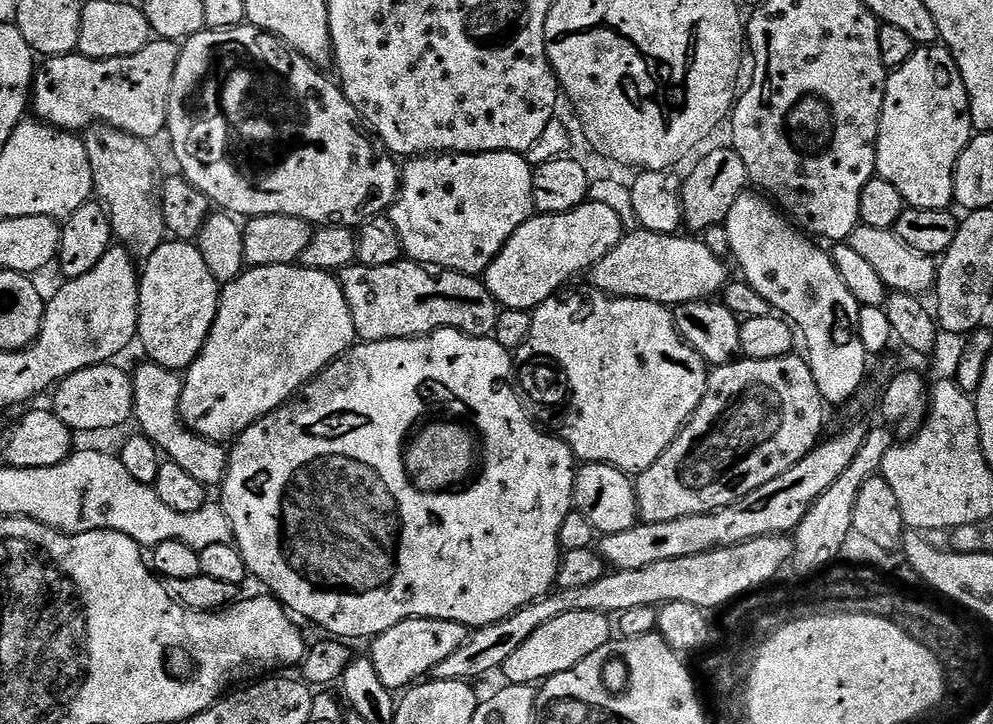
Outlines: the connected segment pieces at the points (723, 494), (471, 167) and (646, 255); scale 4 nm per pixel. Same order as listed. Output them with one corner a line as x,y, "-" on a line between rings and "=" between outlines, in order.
799,355
750,360
737,358
731,364
711,369
708,389
694,414
688,419
674,442
645,472
635,477
640,520
646,524
674,522
687,516
701,516
730,506
746,494
774,482
778,474
786,474
802,458
806,458
821,443
826,405
814,382
807,359
=
519,152
429,154
409,159
400,174
400,193
390,209
390,219
394,222
394,230
398,230
403,255
436,270
479,277
490,262
494,262
502,246
506,246
510,234
534,214
533,171
533,165
=
629,231
618,242
618,246
614,246
614,250
602,258
602,262
590,269
591,287
613,298
649,300
665,306
707,300
723,293
724,285
730,280
725,261
714,255
703,239
684,235

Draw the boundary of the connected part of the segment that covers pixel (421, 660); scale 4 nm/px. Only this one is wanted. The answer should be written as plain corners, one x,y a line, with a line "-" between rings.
403,620
398,626
390,626
382,635
371,641
372,652
370,658
374,662
374,671
382,682
382,686
393,690
407,690
417,682
423,681
449,654
454,654
462,642
466,642
470,635
470,629
465,624
450,622
449,620

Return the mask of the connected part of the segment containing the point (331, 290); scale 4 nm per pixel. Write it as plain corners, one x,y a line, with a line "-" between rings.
299,263
248,268
237,280
231,280
230,283
223,285
220,294
220,308
216,312
214,326
202,346
200,357
186,369
186,379
183,381
178,401
179,419
184,421
186,427
191,428
192,431
197,432
200,436
205,436
207,440
217,442
231,441
239,436
240,433
246,431
251,424
261,420
266,414
270,414
276,408
287,404
309,380
319,376
332,361
357,343
357,340
358,337
354,330
354,318
350,318
350,306
346,306
346,294
342,294
340,281
333,273
301,268

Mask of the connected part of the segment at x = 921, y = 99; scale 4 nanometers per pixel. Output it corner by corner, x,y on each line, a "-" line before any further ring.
943,46
917,47
910,62
895,69
888,78
876,139
876,176
890,182
890,186
902,194
907,207
922,210
951,209
954,204
954,174
958,158
972,141
973,135
966,86
954,58

